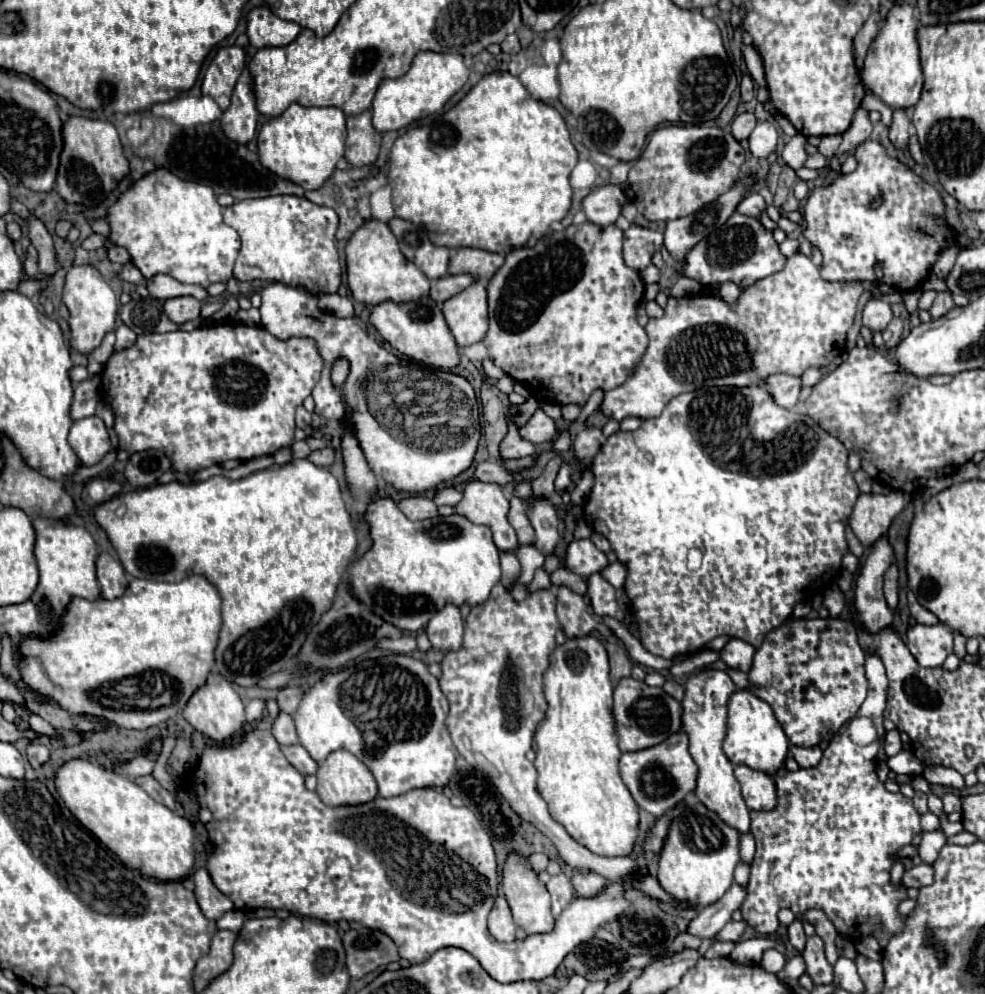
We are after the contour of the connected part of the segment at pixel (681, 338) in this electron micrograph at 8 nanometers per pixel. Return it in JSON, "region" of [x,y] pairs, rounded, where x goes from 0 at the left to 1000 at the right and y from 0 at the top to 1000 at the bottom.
{"region":[[[808,255],[798,263],[798,269],[792,275],[786,275],[755,291],[747,307],[739,307],[731,299],[723,297],[705,297],[692,301],[680,299],[674,319],[660,321],[656,327],[660,345],[654,359],[646,365],[646,371],[642,371],[634,387],[613,395],[609,413],[625,424],[631,424],[634,420],[660,422],[668,420],[686,397],[696,393],[725,387],[774,387],[784,375],[810,379],[824,367],[841,367],[859,351],[859,333],[865,329],[875,293],[877,289],[873,283],[837,283],[832,279],[832,271],[818,257]]]}

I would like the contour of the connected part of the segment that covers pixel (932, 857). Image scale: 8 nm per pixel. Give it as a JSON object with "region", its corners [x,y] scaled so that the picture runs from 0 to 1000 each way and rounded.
{"region":[[[954,834],[936,838],[936,848],[934,848],[934,852],[932,852],[932,860],[938,862],[936,868],[947,870],[960,847],[961,843],[957,838],[954,838]]]}

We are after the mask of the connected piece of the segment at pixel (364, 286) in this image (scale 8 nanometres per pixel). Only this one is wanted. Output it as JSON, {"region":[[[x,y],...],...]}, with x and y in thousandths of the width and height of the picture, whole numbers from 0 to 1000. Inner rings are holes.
{"region":[[[376,220],[353,240],[351,269],[353,269],[353,289],[357,293],[357,299],[365,305],[372,305],[374,309],[386,307],[390,303],[400,303],[400,305],[424,303],[437,293],[437,281],[430,279],[430,275],[426,275],[426,271],[422,271],[422,267],[418,267],[408,257],[402,238],[398,236],[398,232],[390,222]]]}

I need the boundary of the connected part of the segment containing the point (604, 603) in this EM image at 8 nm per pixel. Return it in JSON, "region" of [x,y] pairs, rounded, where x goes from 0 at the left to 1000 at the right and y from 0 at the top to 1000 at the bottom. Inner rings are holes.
{"region":[[[609,576],[597,580],[597,601],[601,605],[605,619],[623,621],[631,625],[631,615],[625,605],[625,593],[615,582],[611,582]]]}

